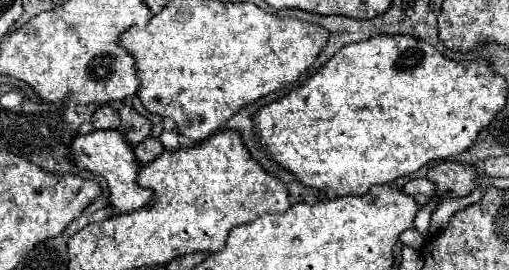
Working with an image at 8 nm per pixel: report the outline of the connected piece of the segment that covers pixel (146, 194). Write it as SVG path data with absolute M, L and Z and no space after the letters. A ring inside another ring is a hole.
M91 131L87 135L77 135L69 145L67 157L71 161L75 161L75 165L79 169L87 169L87 171L103 175L107 179L109 207L113 209L115 215L141 209L151 199L151 189L139 189L139 185L135 185L135 177L139 173L137 169L141 165L135 161L131 145L127 145L127 141L123 141L123 137L119 137L119 131Z

